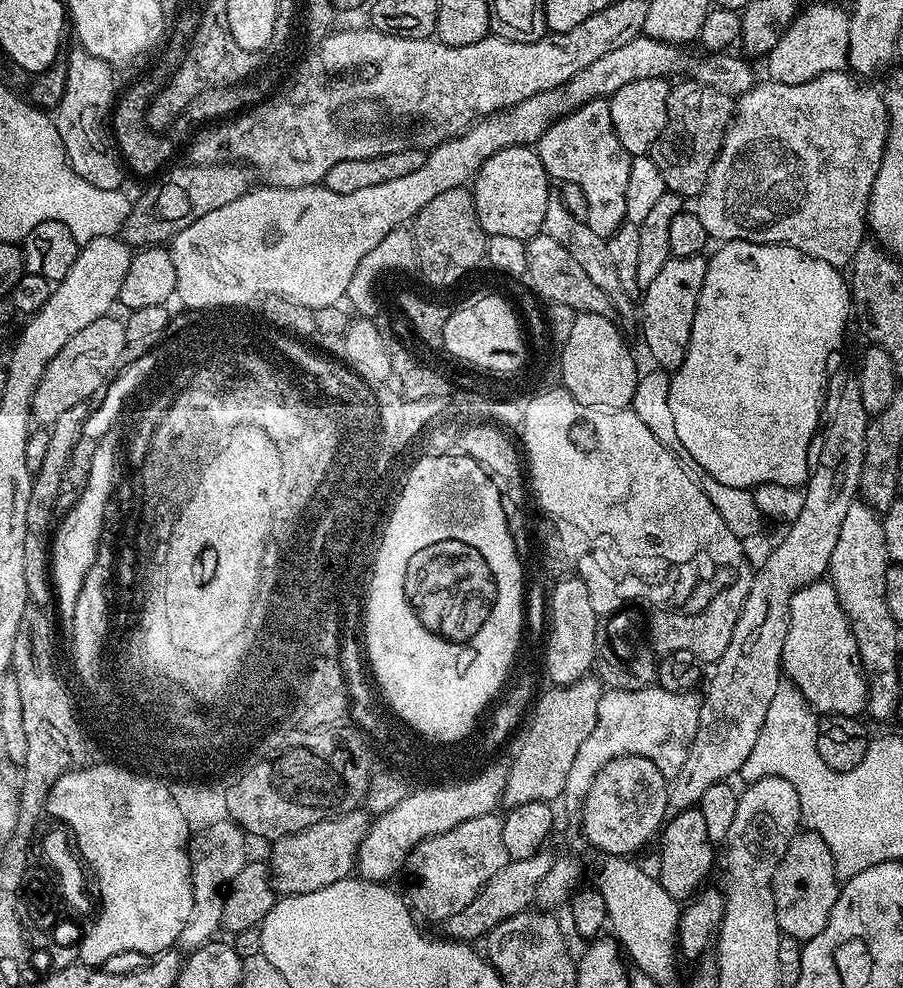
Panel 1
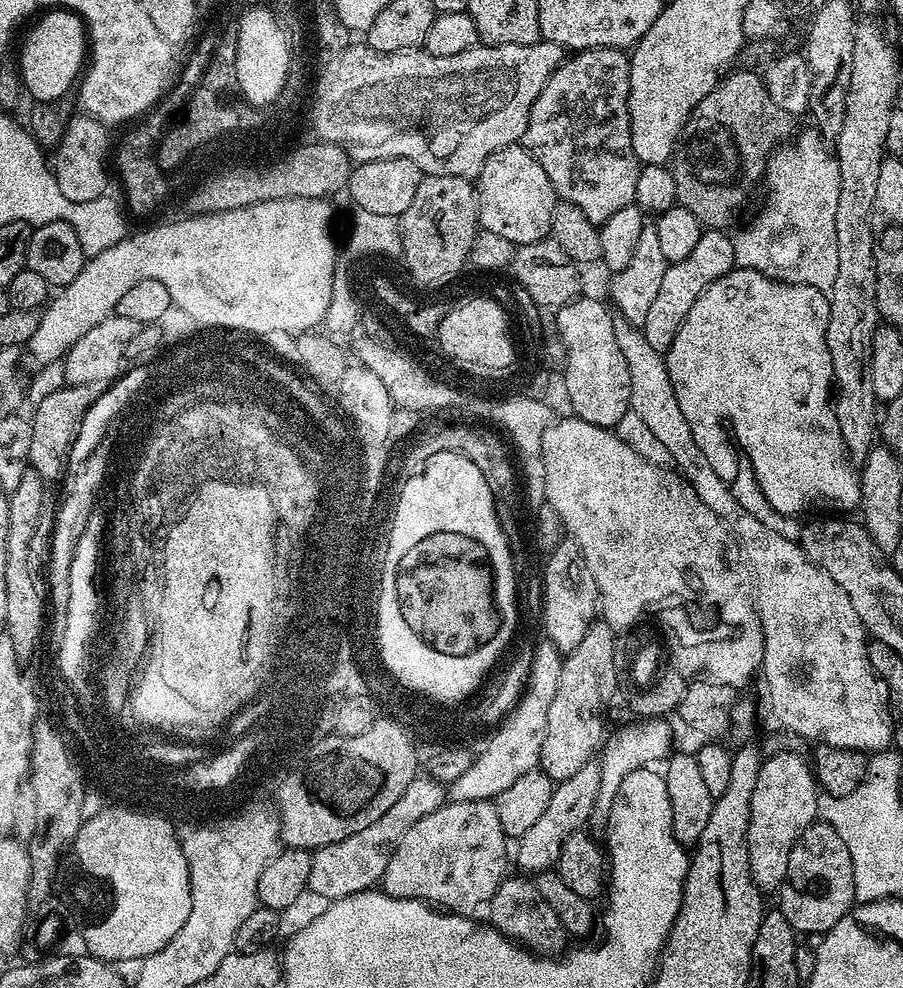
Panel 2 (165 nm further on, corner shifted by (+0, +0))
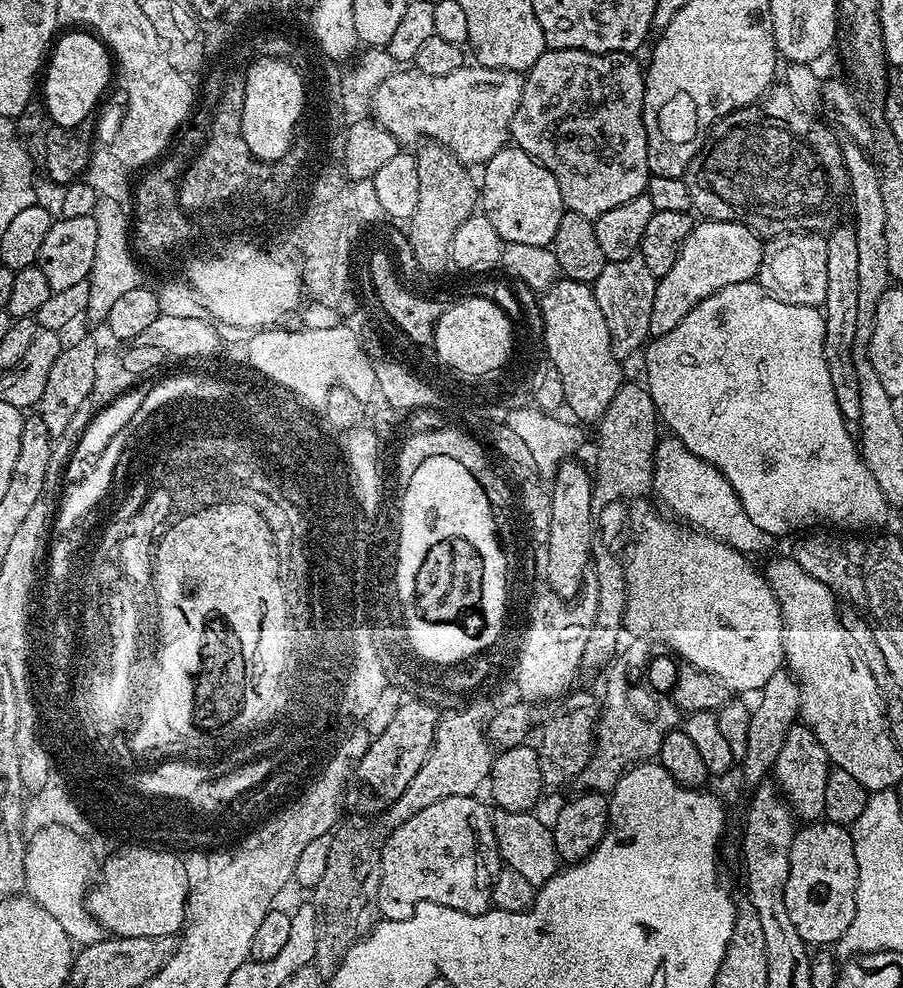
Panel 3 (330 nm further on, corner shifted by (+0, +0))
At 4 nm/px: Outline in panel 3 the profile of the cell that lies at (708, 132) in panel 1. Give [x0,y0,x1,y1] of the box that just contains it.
[682,86,849,238]

